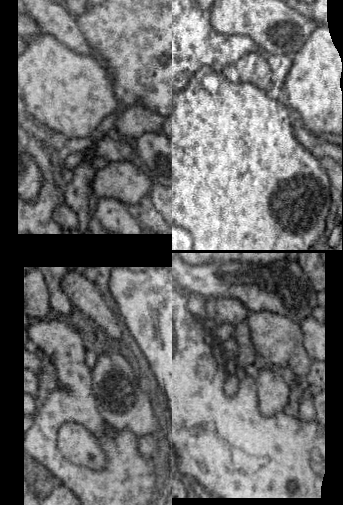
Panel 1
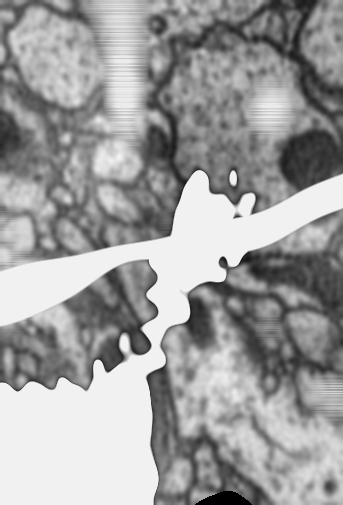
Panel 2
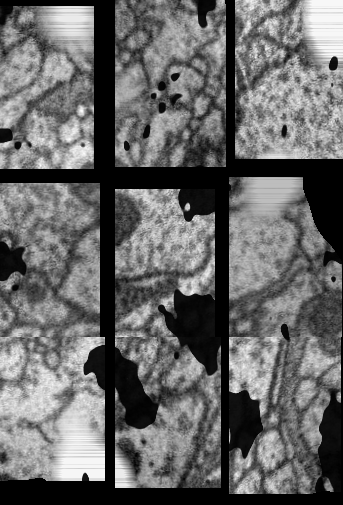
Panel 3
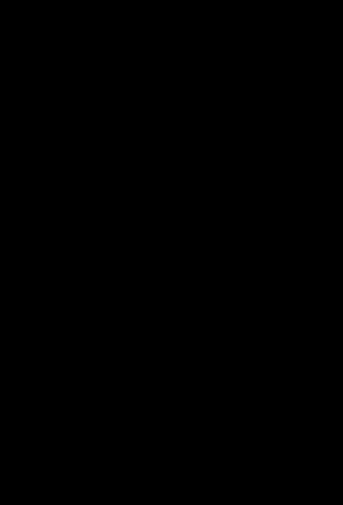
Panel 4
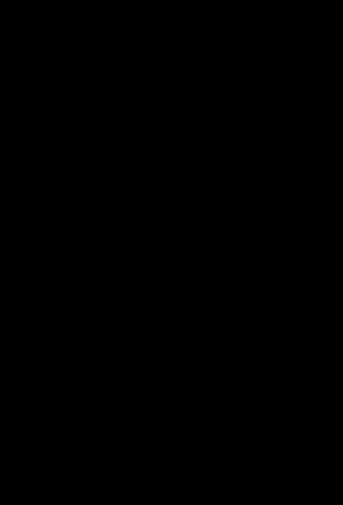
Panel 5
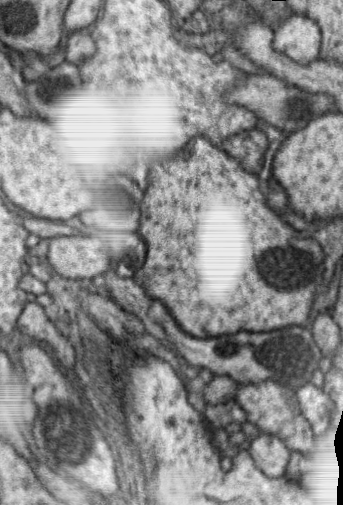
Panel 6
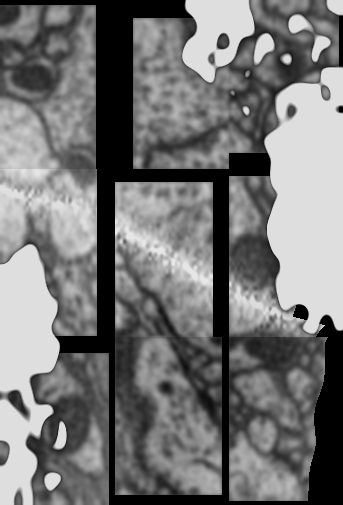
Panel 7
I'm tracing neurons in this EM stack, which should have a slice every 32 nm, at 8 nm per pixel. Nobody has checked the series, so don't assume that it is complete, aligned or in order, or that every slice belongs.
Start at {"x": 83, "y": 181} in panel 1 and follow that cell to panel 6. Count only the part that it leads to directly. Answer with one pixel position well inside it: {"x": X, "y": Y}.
{"x": 42, "y": 271}

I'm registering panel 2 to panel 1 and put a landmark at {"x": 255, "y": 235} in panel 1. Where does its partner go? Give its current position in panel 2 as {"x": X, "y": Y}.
{"x": 270, "y": 196}

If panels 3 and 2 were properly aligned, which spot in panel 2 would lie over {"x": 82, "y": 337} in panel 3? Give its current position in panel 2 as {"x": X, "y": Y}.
{"x": 239, "y": 361}

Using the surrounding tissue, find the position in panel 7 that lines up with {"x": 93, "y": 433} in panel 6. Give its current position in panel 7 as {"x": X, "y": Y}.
{"x": 90, "y": 420}

